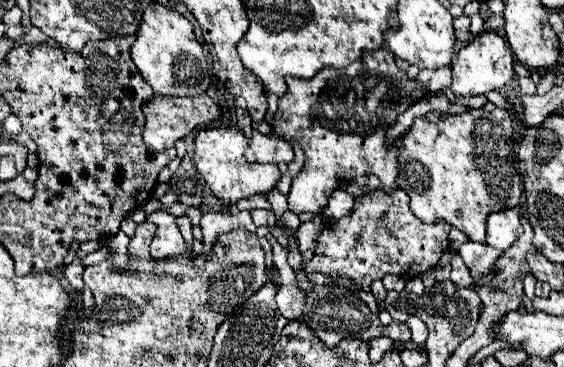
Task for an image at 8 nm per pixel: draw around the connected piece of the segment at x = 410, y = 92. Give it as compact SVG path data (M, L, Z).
M387 48L365 52L347 68L323 68L311 80L287 76L285 82L287 92L279 98L273 128L305 152L305 166L291 184L289 210L317 214L327 206L339 182L355 176L375 174L383 184L383 192L397 188L397 148L401 138L387 142L387 130L397 124L399 114L409 106L433 94L399 70L395 56Z

